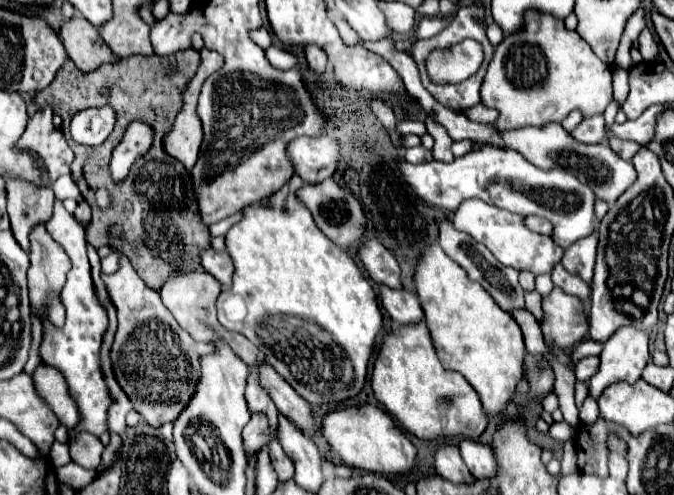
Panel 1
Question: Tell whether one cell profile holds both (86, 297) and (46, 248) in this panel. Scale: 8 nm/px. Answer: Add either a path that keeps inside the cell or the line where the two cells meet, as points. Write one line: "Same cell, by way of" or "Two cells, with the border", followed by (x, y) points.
Two cells, with the border (47, 229), (53, 241), (56, 241), (64, 249), (71, 262), (71, 268), (67, 273), (66, 283), (61, 289), (60, 296)

